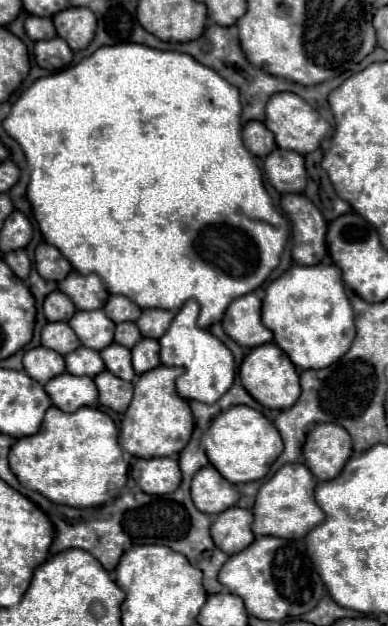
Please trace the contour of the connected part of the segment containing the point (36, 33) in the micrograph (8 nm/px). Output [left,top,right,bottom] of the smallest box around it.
[24,16,56,40]

